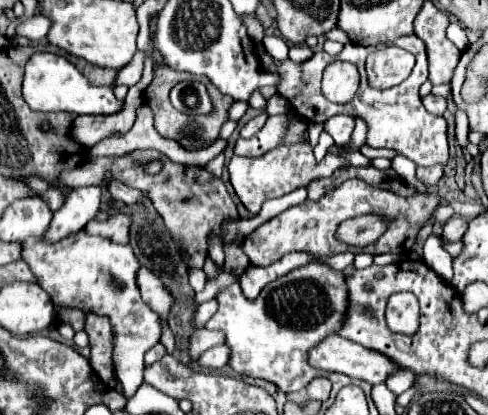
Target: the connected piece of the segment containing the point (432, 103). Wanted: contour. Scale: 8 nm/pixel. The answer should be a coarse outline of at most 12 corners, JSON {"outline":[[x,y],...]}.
{"outline":[[434,94],[422,98],[430,114],[442,116],[446,112],[446,98]]}

